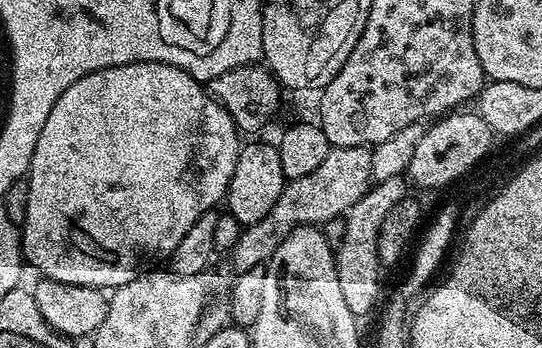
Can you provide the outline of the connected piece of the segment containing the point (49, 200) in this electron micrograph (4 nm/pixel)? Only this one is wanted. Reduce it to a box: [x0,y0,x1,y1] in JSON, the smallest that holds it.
[22,62,242,290]

